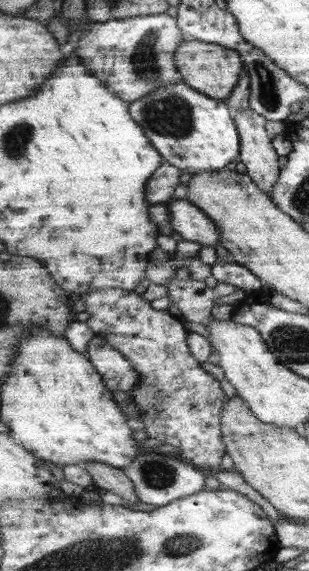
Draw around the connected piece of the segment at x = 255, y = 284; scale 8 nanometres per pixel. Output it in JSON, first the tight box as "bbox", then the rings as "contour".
{"bbox":[212,259,263,293],"contour":[[[232,259],[217,262],[212,265],[212,276],[217,282],[227,283],[251,293],[261,290],[263,283],[254,273]]]}

